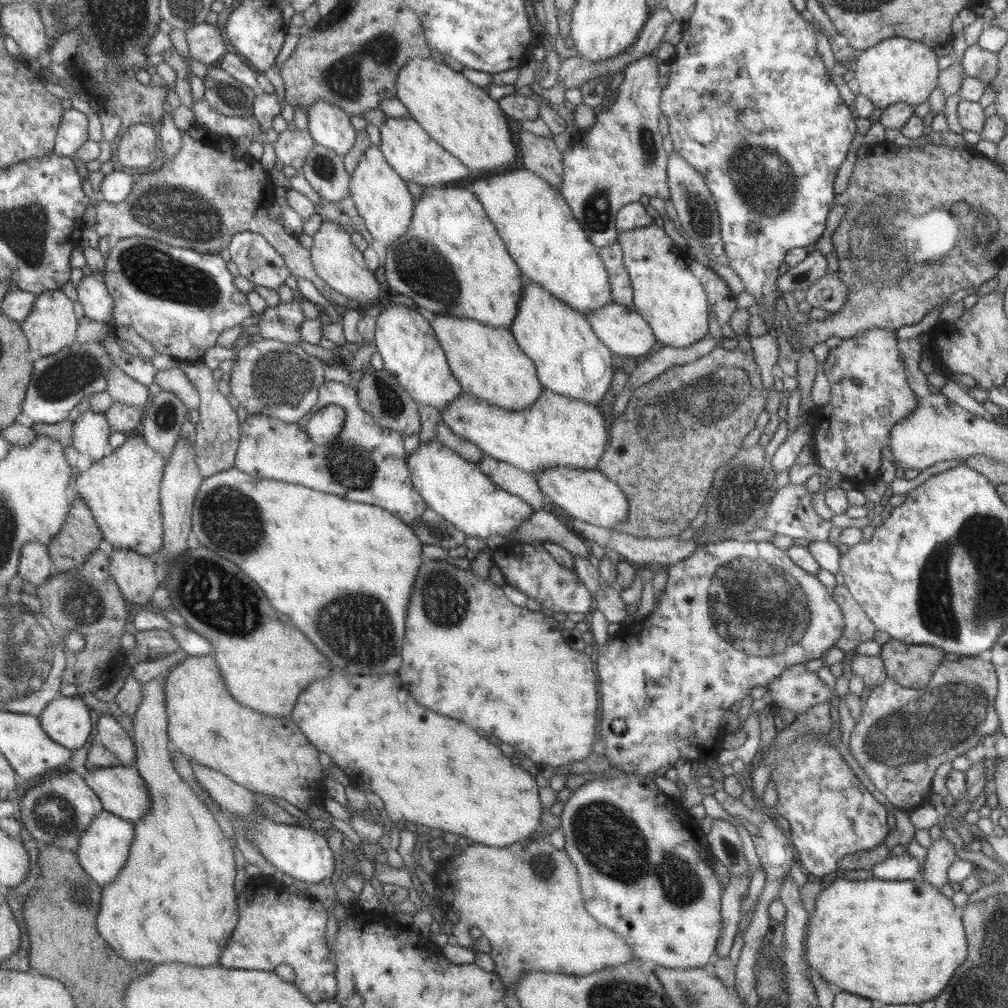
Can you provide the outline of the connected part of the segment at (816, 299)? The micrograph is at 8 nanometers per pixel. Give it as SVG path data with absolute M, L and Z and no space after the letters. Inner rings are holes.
M836 272L827 273L807 288L804 300L812 307L834 313L841 310L847 293L848 288L841 282L839 275Z

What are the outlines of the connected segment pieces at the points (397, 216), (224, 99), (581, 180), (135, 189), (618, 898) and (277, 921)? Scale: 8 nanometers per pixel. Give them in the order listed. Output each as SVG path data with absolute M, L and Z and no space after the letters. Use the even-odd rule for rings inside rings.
M371 144L359 157L358 163L350 176L348 191L356 212L363 218L371 238L381 241L386 248L391 241L399 238L399 236L403 236L403 232L407 230L407 225L411 218L414 203L411 194L407 192L405 181L387 164L378 145Z
M208 67L203 81L205 98L221 114L234 117L250 117L254 114L257 90L236 80L223 67Z
M655 54L645 55L644 57L639 57L636 61L629 63L623 69L623 80L621 84L617 86L617 96L615 96L615 101L609 106L608 109L598 110L596 113L596 119L593 125L587 127L586 129L580 129L576 132L573 132L570 136L571 148L570 150L561 153L561 180L558 184L558 191L560 195L565 199L565 202L569 205L572 215L575 217L575 220L579 223L581 230L585 233L585 237L589 239L589 242L597 248L602 246L607 246L616 242L617 231L615 231L614 220L617 214L617 211L624 205L629 204L630 202L637 202L640 196L648 196L653 198L660 198L662 200L669 198L668 188L666 183L666 157L665 150L661 145L662 135L657 127L657 120L659 120L662 112L659 108L659 98L661 95L661 86L659 86L659 71L657 67L661 61L655 56Z
M191 126L181 132L181 146L179 152L171 159L165 159L162 163L153 167L148 173L135 176L129 196L118 203L99 201L97 203L97 221L94 230L101 237L117 236L117 239L131 239L132 237L146 237L166 242L181 248L192 248L197 252L221 254L225 248L229 248L235 234L239 232L255 232L263 234L286 260L292 276L309 280L315 288L338 310L348 312L354 304L348 296L335 292L330 285L314 271L310 261L310 249L299 245L299 238L289 232L285 232L283 223L275 222L269 216L269 209L265 208L265 184L269 182L269 173L264 164L243 164L251 162L253 158L239 150L239 144L235 139L218 137L204 126Z
M618 773L612 777L607 775L601 777L600 774L600 777L594 777L570 792L558 817L561 832L564 834L563 850L579 874L579 882L581 882L579 890L583 896L585 910L598 924L609 928L619 939L622 939L632 950L633 957L671 969L702 968L713 959L717 938L721 934L720 896L723 893L723 886L720 886L721 882L718 881L718 876L712 869L710 846L706 841L706 834L701 831L699 822L688 815L678 799L663 794L657 789L651 777L633 773Z
M252 879L253 884L242 888L239 893L239 916L241 921L237 926L231 944L220 956L219 965L226 968L246 969L251 971L272 972L280 964L288 964L296 974L295 984L299 992L307 1000L320 1001L333 999L335 986L335 963L330 957L330 950L325 948L325 920L327 914L315 898L305 898L305 894L288 892L285 885L273 879L262 880L262 884L255 884L259 879Z

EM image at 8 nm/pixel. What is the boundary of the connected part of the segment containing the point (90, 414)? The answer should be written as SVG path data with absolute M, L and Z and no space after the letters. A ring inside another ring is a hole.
M88 410L74 424L73 447L80 454L88 457L92 463L113 454L109 439L114 430L106 413Z

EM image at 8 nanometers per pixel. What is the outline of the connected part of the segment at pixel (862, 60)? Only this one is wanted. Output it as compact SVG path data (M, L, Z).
M903 37L887 38L862 50L852 61L854 78L859 84L859 93L867 97L874 108L884 109L893 103L905 103L916 107L927 99L937 87L937 56L931 47L916 40Z

